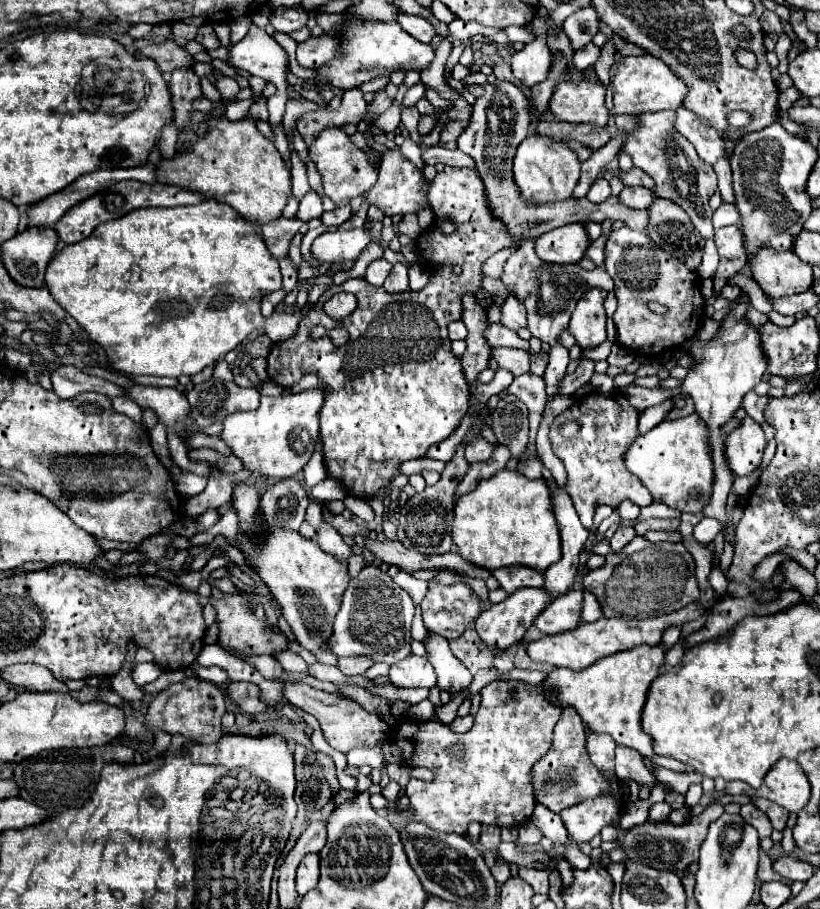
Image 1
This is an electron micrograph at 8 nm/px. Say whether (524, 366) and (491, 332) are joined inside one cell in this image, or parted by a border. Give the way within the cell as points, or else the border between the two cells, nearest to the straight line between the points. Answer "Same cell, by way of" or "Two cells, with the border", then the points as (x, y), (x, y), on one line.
Two cells, with the border (491, 351), (494, 351), (496, 348), (499, 347), (516, 347), (517, 349), (529, 351)

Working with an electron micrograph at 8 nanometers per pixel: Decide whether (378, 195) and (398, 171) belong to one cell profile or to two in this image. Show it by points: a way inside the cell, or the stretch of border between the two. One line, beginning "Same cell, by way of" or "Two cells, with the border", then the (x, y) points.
Same cell, by way of (378, 194)

